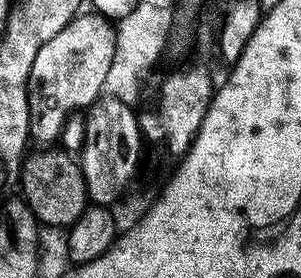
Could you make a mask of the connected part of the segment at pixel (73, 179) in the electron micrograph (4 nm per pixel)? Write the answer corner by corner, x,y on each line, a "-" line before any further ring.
40,148
37,154
29,153
20,170
19,189
22,197
32,210
37,223
44,226
73,226
89,205
88,189
84,186
84,174
79,161
63,148

